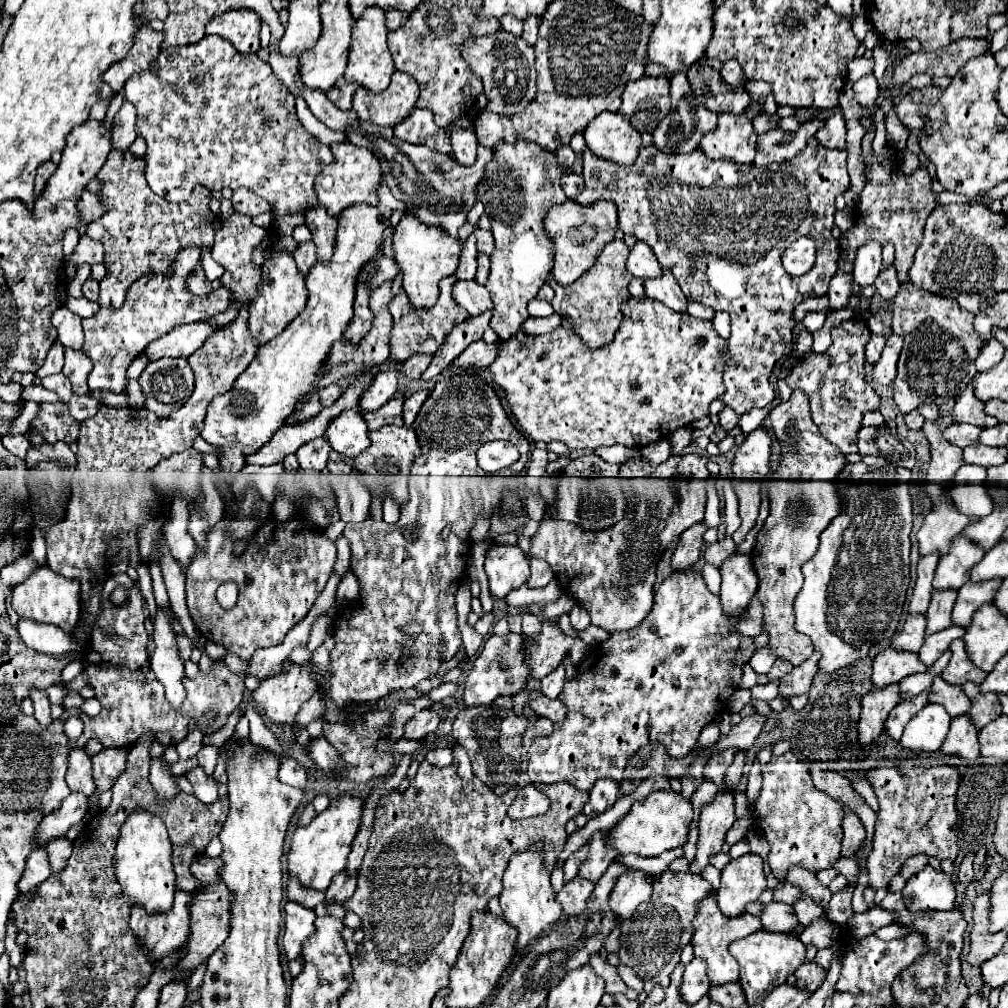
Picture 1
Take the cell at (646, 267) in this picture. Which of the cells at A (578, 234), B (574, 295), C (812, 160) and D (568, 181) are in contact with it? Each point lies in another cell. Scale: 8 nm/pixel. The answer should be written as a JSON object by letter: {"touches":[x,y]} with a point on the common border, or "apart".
{"A":"apart","B":{"touches":[626,265]},"C":{"touches":[653,253]},"D":"apart"}

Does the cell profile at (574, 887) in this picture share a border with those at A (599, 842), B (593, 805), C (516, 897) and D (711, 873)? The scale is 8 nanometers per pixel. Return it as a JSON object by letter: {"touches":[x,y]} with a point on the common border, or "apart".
{"A":{"touches":[586,878]},"B":"apart","C":{"touches":[560,904]},"D":"apart"}

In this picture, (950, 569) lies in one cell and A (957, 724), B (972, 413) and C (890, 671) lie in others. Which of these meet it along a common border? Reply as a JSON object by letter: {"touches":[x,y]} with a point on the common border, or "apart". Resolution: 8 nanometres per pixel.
{"A":"apart","B":"apart","C":"apart"}

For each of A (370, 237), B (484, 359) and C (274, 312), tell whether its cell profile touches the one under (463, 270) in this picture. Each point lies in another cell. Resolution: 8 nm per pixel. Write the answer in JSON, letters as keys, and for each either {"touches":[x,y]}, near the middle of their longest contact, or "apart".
{"A":"apart","B":"apart","C":"apart"}

